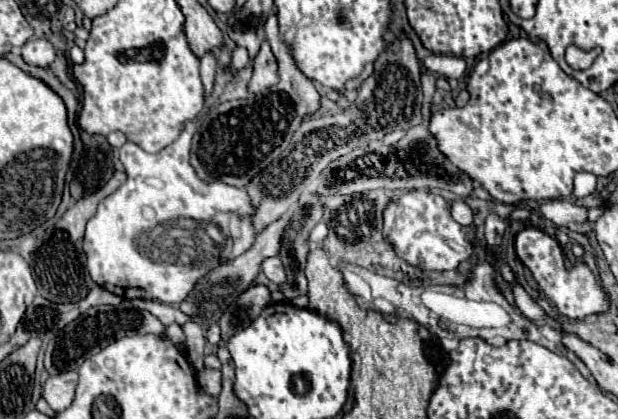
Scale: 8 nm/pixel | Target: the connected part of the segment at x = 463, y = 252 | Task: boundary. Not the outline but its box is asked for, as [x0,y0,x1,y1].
[383,191,477,271]

